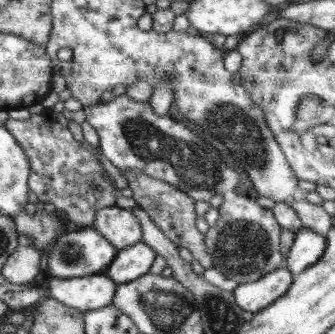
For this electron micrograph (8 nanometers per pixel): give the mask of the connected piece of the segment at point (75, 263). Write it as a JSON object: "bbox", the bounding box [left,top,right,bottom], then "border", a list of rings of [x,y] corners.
{"bbox":[48,227,117,279],"border":[[[78,227],[72,231],[62,234],[50,250],[48,266],[52,276],[57,278],[74,279],[75,277],[91,276],[103,273],[107,266],[114,260],[117,248],[110,244],[97,229]]]}

